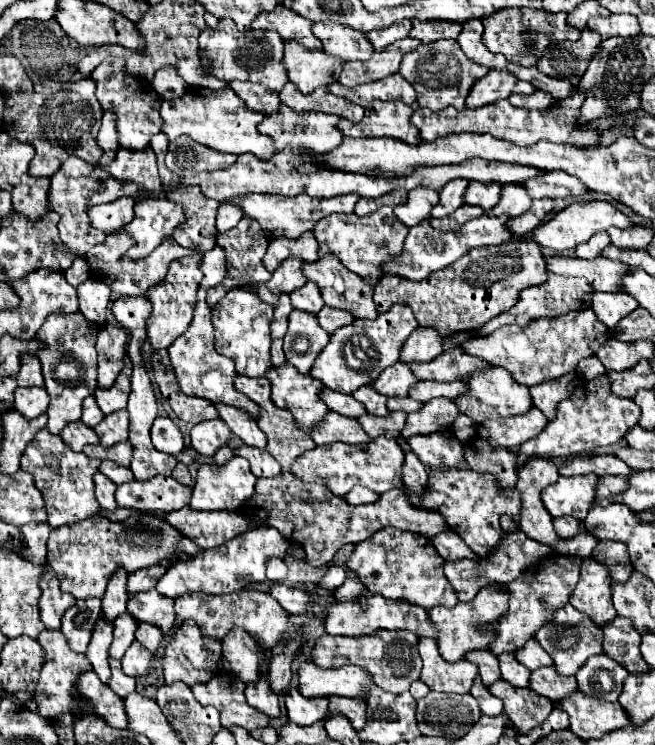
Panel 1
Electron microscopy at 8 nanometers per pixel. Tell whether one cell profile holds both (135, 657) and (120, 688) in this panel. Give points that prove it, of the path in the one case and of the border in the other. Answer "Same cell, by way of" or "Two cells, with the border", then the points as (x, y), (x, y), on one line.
Two cells, with the border (121, 660), (123, 673), (126, 673), (128, 676), (136, 678)

